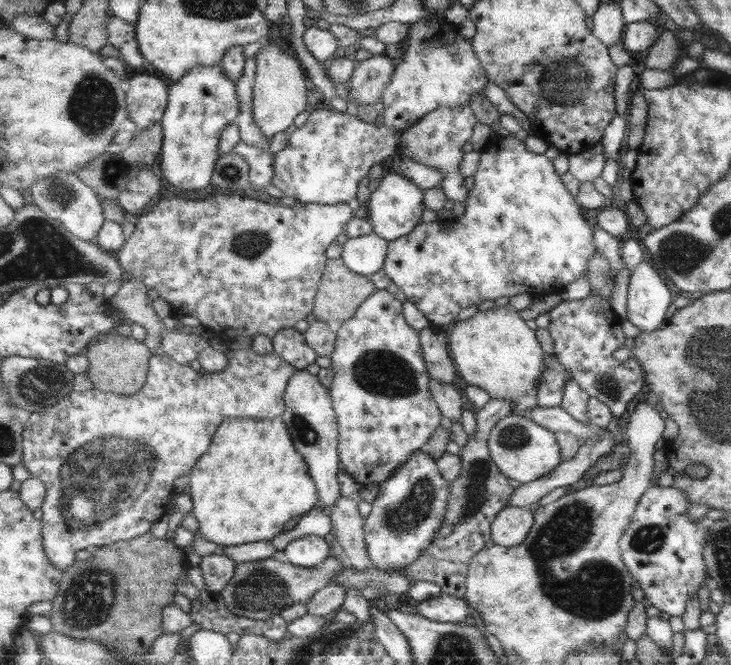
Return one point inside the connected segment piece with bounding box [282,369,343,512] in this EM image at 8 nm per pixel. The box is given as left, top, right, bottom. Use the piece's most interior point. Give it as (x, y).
(309, 415)

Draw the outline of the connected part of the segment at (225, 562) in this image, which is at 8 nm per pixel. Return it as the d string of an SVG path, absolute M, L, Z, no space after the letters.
M223 552L204 556L200 568L202 569L206 588L221 593L235 576L237 565L237 562Z

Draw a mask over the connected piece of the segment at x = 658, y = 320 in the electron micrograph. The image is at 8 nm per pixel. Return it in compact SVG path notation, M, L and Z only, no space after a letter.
M650 259L632 270L628 292L628 320L641 331L653 332L667 318L673 292L663 282L662 273Z

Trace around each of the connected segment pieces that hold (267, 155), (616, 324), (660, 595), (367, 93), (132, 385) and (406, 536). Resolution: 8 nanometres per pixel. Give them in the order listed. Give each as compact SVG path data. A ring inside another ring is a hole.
M241 141L234 148L235 152L242 154L250 164L250 181L255 188L271 186L275 176L275 155L267 150Z
M589 294L587 297L578 300L562 300L555 305L547 313L551 317L551 325L548 332L553 339L554 353L562 366L575 377L580 383L583 390L594 398L599 398L601 402L605 402L615 418L624 421L629 410L629 404L633 402L633 398L643 390L645 386L646 374L642 365L636 359L628 359L625 362L619 362L613 354L617 350L625 347L627 337L623 331L623 320L615 314L612 304L603 297L595 294Z
M652 485L641 498L640 505L633 515L632 524L629 525L628 532L620 542L624 562L632 571L633 578L638 580L647 600L660 612L662 611L670 617L683 615L686 600L696 596L697 590L701 588L701 582L705 580L706 584L710 583L709 578L706 579L707 570L702 559L702 547L706 540L706 532L708 532L707 522L705 516L699 521L688 520L685 514L688 504L690 504L690 500L681 487L677 485L672 487Z
M382 54L357 63L351 80L348 81L350 100L355 104L382 102L382 94L389 86L394 75L393 58Z
M109 332L88 346L85 356L91 362L88 378L93 382L94 388L99 390L121 394L121 396L133 396L139 394L148 381L152 355L143 341L139 342L135 338Z
M417 451L389 480L380 484L377 500L365 521L365 540L374 566L381 570L401 572L420 559L436 532L440 531L448 511L450 482L441 475L436 460L425 451Z

